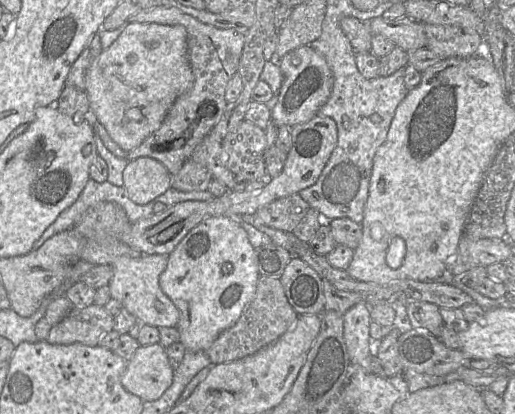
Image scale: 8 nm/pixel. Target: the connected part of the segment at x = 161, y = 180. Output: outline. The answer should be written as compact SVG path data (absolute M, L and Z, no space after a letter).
M140 157L125 167L123 183L128 197L136 204L145 205L171 187L172 175L161 162Z

